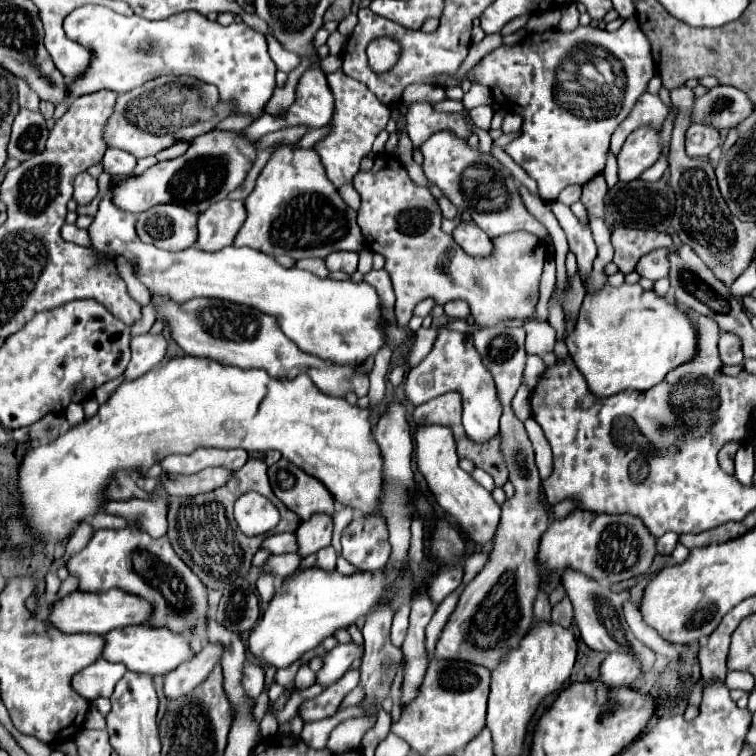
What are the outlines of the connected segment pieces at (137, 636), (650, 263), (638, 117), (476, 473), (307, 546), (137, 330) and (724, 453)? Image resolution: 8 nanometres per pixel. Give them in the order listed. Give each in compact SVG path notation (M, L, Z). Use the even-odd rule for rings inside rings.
M130 625L104 635L104 651L100 657L110 663L122 663L126 665L126 669L136 673L166 675L172 669L176 669L182 661L192 659L194 653L190 649L188 639L182 635L176 635L168 629L154 629L148 625Z
M656 249L644 257L640 257L638 265L636 265L636 273L640 277L646 277L646 279L652 279L652 281L658 281L662 277L668 275L668 255L670 249Z
M644 93L636 107L632 107L632 111L628 113L628 117L618 125L618 129L612 133L612 153L618 155L622 143L626 141L626 137L638 129L638 127L654 127L654 129L662 129L662 123L668 119L670 111L674 111L678 115L678 111L672 105L662 103L662 99L658 95L652 93Z
M474 469L472 471L472 479L476 479L476 483L480 483L484 489L488 489L488 491L492 491L494 489L494 481L492 481L492 477L486 473L486 471L482 471L482 469Z
M312 515L312 519L300 523L294 535L298 541L298 555L308 557L330 545L332 519L328 515Z
M150 301L146 307L142 307L142 319L136 321L136 323L132 325L132 335L140 335L140 333L150 331L150 327L152 327L154 321L156 321L156 317L158 317L156 303Z
M726 443L720 453L718 453L718 463L722 467L722 471L726 471L728 475L734 475L734 455L738 451L738 443Z

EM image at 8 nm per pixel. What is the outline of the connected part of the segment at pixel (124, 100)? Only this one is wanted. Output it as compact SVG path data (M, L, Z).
M166 75L118 95L116 107L104 129L104 143L142 159L156 155L178 141L192 141L194 137L212 131L230 113L232 103L220 103L218 89L214 85L206 85L194 77Z

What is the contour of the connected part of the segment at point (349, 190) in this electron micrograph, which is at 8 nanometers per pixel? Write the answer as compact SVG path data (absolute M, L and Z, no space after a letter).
M346 183L346 185L342 185L340 189L340 195L342 195L342 199L352 207L352 209L356 209L358 211L358 205L360 205L360 197L358 197L358 193L354 191L354 187L352 187L352 183Z

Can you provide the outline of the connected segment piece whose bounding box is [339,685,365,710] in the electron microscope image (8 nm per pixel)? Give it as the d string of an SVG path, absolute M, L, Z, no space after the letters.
M359 685L357 686L355 689L353 689L342 701L341 705L340 705L340 709L342 710L348 706L351 705L356 705L358 703L360 703L363 698L365 697L365 693L364 690L362 689L362 687Z

